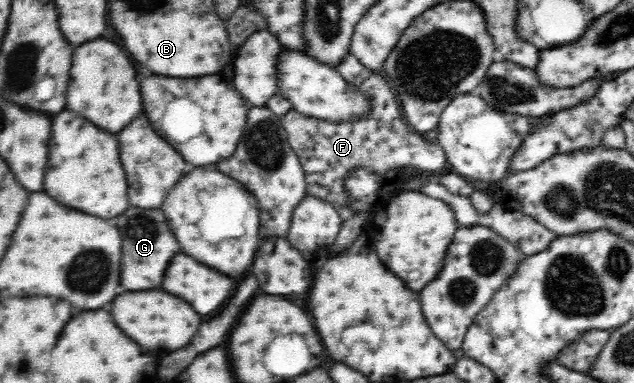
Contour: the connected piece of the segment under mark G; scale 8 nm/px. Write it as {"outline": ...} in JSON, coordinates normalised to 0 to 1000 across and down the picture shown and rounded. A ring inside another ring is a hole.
{"outline":[[[203,543],[200,554],[194,554],[191,564],[185,564],[181,574],[174,574],[185,585],[191,621],[194,621],[194,668],[191,668],[191,747],[197,757],[235,757],[235,752],[251,752],[251,742],[257,736],[257,721],[267,700],[270,674],[285,658],[282,632],[276,627],[276,616],[270,611],[263,574],[257,564],[254,548],[222,548],[222,543]]]}

